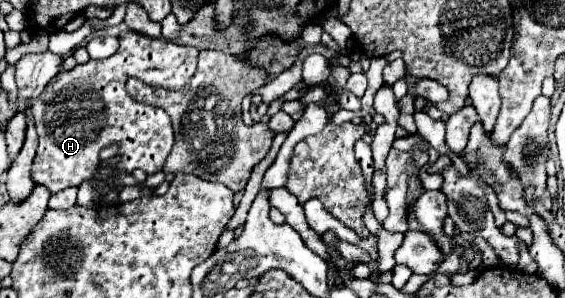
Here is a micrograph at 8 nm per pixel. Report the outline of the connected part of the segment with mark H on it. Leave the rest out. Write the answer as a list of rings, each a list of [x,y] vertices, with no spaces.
[[[123,30],[117,54],[105,60],[77,64],[71,72],[61,72],[53,82],[49,82],[41,98],[31,102],[39,136],[39,148],[33,162],[35,184],[43,184],[51,194],[55,194],[71,186],[81,186],[81,182],[89,180],[101,194],[107,194],[113,186],[109,184],[109,178],[97,178],[97,172],[101,168],[99,152],[111,144],[119,146],[119,160],[111,164],[113,176],[119,172],[131,174],[135,168],[141,168],[147,174],[159,172],[175,142],[169,114],[157,106],[135,102],[125,90],[125,82],[131,76],[143,74],[143,82],[147,84],[177,88],[181,80],[183,84],[189,82],[195,72],[197,54],[197,48]]]

